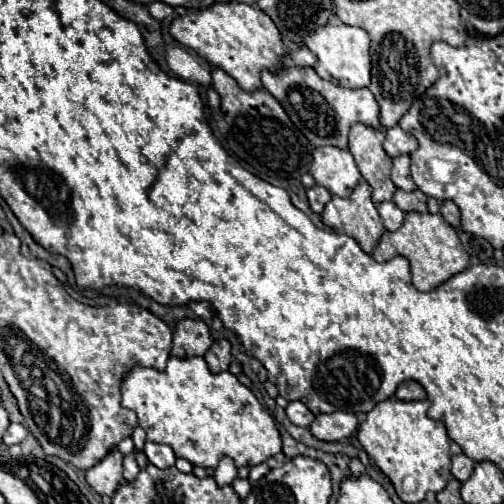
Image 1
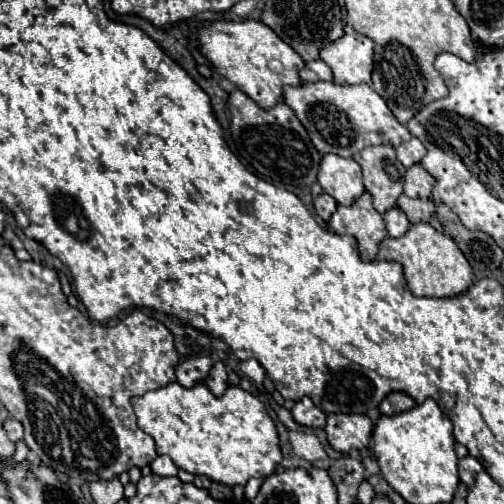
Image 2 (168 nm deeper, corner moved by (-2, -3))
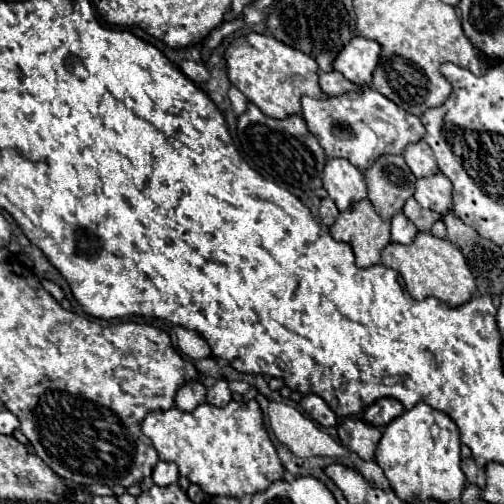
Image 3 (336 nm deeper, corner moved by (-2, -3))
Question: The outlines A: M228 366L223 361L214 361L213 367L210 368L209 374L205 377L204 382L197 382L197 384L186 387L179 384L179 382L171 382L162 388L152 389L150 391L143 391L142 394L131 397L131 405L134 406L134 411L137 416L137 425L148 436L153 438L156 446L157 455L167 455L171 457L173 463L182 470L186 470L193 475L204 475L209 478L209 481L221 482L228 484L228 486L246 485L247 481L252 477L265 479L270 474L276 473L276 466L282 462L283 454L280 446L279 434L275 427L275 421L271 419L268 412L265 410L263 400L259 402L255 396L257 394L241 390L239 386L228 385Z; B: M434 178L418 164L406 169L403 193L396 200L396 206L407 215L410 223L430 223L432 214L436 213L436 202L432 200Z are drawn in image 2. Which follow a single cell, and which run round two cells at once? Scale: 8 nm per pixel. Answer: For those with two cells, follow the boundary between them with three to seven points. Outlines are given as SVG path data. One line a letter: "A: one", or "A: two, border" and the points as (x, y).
A: two, border (204, 382), (216, 395), (220, 395), (228, 385)
B: two, border (404, 192), (413, 198), (429, 197)

